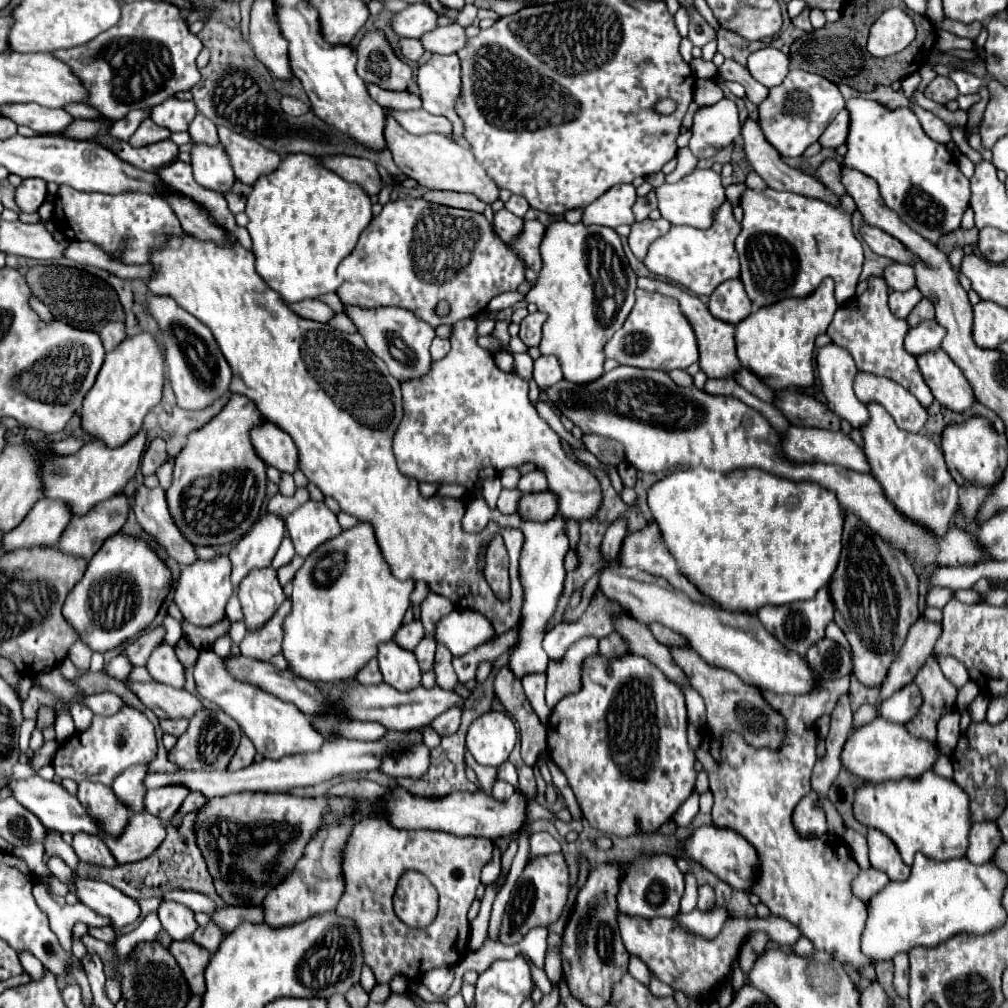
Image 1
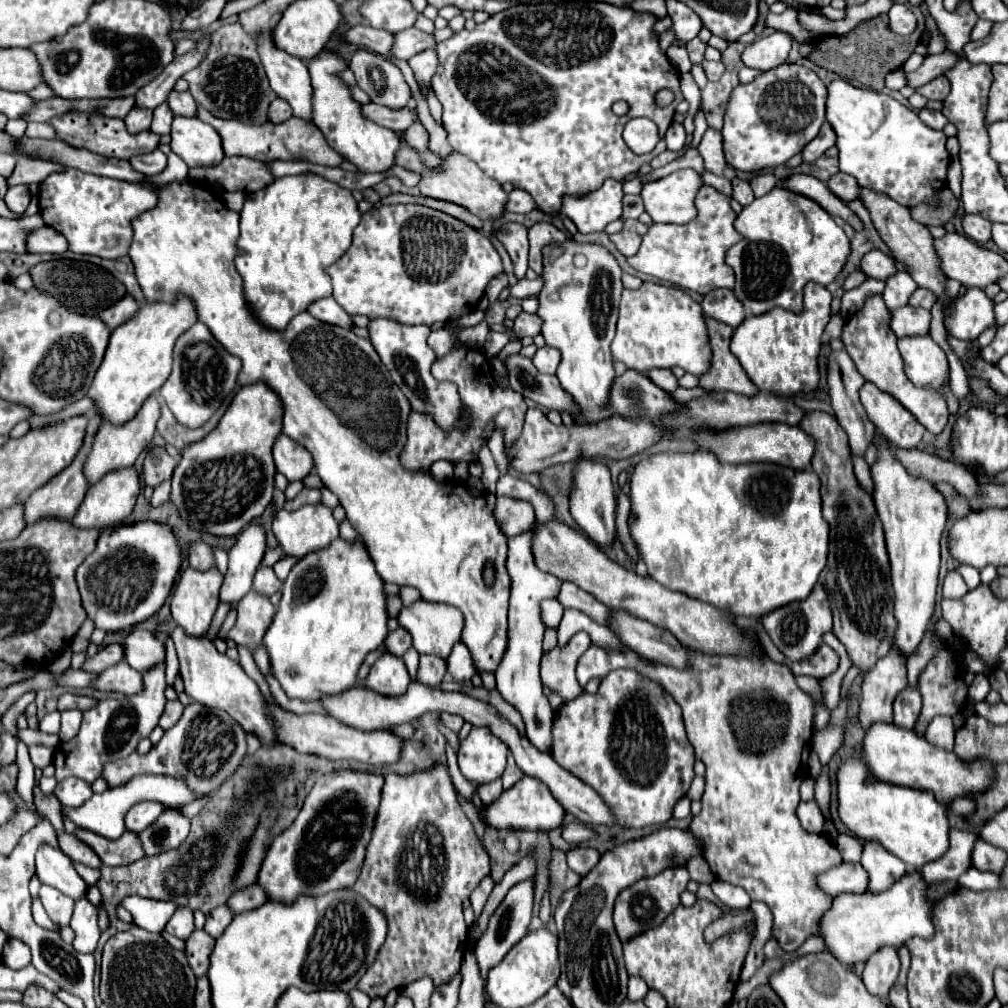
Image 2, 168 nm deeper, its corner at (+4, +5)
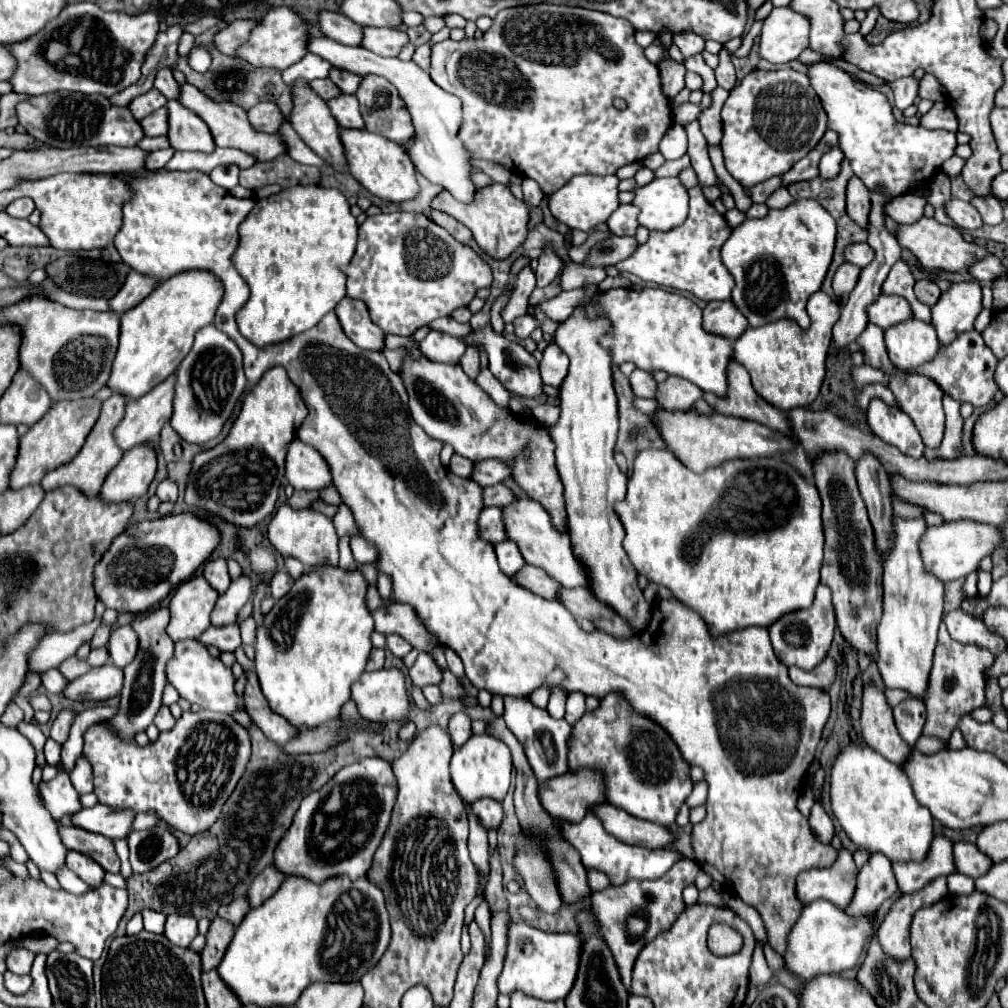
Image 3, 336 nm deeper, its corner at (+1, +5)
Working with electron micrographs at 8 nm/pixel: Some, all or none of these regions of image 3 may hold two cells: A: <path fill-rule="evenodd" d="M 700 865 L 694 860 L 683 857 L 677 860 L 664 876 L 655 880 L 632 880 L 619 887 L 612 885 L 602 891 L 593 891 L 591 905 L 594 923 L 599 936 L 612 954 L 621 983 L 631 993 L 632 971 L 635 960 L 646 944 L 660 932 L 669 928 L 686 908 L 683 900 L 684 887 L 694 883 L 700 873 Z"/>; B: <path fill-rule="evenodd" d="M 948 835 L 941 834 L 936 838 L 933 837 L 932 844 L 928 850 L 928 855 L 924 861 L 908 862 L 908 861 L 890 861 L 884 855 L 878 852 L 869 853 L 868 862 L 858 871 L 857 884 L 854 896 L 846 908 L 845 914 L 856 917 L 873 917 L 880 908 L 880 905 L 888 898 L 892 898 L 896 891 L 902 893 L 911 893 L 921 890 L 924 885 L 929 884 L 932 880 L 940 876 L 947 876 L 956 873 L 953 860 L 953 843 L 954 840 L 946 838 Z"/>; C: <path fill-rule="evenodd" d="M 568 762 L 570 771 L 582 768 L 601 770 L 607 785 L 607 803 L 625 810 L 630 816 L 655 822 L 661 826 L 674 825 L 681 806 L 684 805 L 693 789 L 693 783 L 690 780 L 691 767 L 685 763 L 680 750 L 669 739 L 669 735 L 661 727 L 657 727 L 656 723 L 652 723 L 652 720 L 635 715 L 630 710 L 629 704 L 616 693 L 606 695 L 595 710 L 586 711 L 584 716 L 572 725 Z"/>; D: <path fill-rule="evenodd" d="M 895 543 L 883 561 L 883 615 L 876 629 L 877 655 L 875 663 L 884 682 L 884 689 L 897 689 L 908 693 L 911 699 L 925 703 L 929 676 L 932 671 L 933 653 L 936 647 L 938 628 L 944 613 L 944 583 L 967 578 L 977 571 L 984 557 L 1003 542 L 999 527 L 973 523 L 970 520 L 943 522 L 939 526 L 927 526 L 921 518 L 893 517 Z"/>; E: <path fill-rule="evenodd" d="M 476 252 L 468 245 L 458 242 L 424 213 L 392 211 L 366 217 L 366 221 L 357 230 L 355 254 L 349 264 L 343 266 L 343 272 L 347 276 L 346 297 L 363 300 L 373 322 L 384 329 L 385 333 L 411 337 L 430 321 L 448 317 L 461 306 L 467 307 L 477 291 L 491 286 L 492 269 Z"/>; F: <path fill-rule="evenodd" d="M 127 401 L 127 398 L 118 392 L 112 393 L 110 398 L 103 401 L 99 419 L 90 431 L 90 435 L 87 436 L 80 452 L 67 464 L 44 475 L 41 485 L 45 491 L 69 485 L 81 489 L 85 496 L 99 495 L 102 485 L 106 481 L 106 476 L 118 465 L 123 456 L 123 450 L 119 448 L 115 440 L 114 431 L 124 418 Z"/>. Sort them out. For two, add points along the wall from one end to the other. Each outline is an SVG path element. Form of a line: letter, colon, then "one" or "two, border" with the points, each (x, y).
A: one
B: two, border (892, 861), (890, 864), (892, 875), (899, 889)
C: one
D: two, border (927, 526), (918, 540), (922, 567), (927, 573), (943, 583)
E: one
F: one

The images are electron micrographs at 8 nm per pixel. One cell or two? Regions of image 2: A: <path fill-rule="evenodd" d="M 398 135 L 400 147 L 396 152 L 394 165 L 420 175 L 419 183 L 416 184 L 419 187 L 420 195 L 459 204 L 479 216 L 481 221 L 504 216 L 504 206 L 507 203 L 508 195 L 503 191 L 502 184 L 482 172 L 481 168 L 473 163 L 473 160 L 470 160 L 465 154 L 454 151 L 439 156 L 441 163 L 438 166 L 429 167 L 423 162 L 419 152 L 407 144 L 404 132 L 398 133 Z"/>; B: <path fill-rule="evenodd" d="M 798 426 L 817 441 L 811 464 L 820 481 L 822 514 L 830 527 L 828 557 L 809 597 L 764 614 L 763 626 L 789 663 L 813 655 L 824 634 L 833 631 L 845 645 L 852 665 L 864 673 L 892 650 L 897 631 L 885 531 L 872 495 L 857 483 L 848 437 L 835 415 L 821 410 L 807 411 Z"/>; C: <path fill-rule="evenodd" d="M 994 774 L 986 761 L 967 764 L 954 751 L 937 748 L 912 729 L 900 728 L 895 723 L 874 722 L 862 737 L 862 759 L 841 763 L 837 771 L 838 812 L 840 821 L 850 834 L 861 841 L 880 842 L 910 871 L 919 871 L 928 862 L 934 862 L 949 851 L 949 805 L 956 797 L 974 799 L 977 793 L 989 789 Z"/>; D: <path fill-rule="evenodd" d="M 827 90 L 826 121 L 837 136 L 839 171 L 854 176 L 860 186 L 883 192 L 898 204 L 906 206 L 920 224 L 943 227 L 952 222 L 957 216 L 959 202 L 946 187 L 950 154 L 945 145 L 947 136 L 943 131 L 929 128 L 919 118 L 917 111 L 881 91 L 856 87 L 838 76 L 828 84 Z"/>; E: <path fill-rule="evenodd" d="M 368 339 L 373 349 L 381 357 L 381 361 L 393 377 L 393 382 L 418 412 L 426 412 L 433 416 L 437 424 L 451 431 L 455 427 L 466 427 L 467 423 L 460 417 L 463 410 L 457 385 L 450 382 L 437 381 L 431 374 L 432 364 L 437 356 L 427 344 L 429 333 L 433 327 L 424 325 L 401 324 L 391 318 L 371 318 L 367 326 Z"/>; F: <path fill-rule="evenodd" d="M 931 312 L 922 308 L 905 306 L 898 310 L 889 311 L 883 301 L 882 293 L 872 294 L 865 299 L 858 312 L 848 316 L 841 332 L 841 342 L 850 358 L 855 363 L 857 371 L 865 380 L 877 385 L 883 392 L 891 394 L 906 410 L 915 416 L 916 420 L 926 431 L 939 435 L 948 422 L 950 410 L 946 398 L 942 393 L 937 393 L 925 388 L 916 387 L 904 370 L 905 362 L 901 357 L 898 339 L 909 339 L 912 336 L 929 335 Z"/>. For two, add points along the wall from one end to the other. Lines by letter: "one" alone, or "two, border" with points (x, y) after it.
A: one
B: two, border (818, 582), (824, 587), (828, 595), (832, 630)
C: two, border (862, 759), (865, 769), (872, 778), (902, 786), (929, 789), (948, 806)
D: two, border (946, 187), (939, 194), (940, 203), (937, 207), (918, 203), (909, 208)
E: one
F: two, border (891, 311), (890, 328), (897, 339)

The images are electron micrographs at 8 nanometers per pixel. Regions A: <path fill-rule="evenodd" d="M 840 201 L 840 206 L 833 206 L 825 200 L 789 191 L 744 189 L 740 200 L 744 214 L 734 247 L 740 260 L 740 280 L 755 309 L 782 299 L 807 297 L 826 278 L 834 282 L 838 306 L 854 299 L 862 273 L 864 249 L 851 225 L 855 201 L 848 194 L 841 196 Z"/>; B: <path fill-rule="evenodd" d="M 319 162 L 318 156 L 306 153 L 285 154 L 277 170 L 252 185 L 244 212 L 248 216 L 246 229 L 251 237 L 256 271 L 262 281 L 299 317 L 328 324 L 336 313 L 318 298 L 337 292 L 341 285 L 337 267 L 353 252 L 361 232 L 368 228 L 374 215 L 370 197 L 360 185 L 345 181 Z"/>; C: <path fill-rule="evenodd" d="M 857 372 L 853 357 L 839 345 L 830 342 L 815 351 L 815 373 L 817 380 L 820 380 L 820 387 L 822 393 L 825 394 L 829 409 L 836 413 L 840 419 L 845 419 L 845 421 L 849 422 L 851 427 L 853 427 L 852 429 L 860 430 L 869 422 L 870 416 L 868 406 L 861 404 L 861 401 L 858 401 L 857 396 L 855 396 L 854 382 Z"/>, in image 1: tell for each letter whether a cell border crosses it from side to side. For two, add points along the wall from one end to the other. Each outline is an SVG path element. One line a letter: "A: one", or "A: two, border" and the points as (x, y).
A: one
B: two, border (317, 298), (305, 298), (288, 305)
C: one

